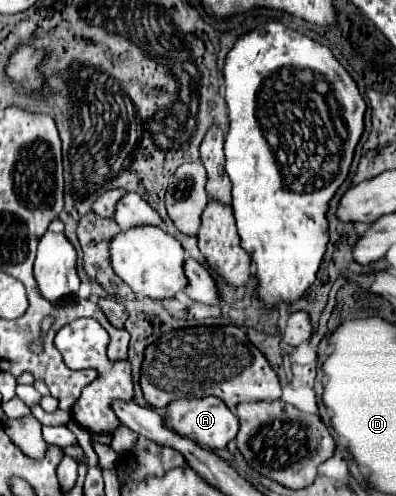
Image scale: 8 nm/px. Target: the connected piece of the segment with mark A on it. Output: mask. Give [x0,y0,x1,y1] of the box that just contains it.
[164,397,240,449]

